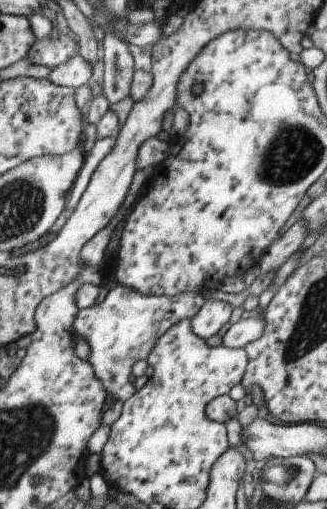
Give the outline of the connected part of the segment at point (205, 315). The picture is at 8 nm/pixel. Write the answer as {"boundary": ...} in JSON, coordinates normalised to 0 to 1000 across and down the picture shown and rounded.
{"boundary":[[[645,587],[627,591],[624,601],[584,625],[584,642],[593,656],[630,668],[679,648],[703,629],[713,601],[682,589]]]}

